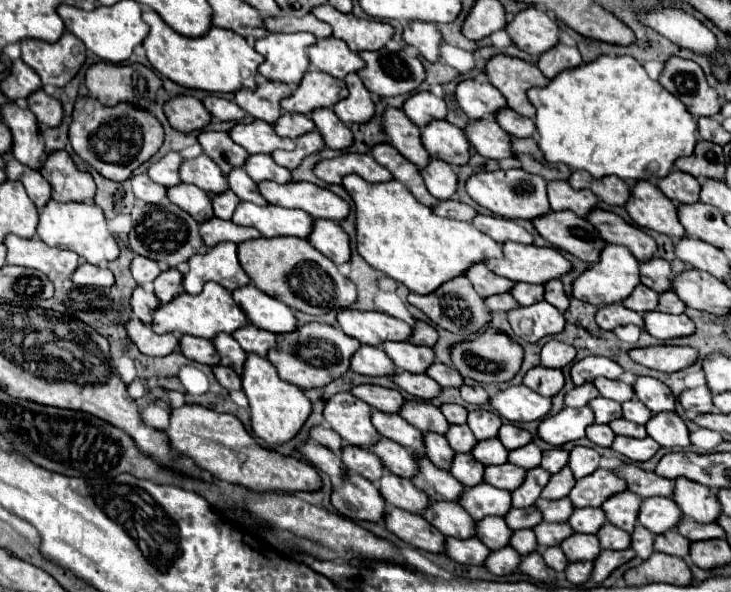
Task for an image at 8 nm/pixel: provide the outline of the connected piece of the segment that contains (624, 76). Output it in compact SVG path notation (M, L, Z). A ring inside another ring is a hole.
M598 55L590 63L580 63L574 69L560 71L544 87L526 91L536 109L536 143L550 163L566 163L572 169L588 171L594 179L602 175L618 175L628 181L656 181L670 173L674 159L690 155L698 141L696 119L682 107L682 101L670 95L658 81L650 79L644 67L634 57Z

